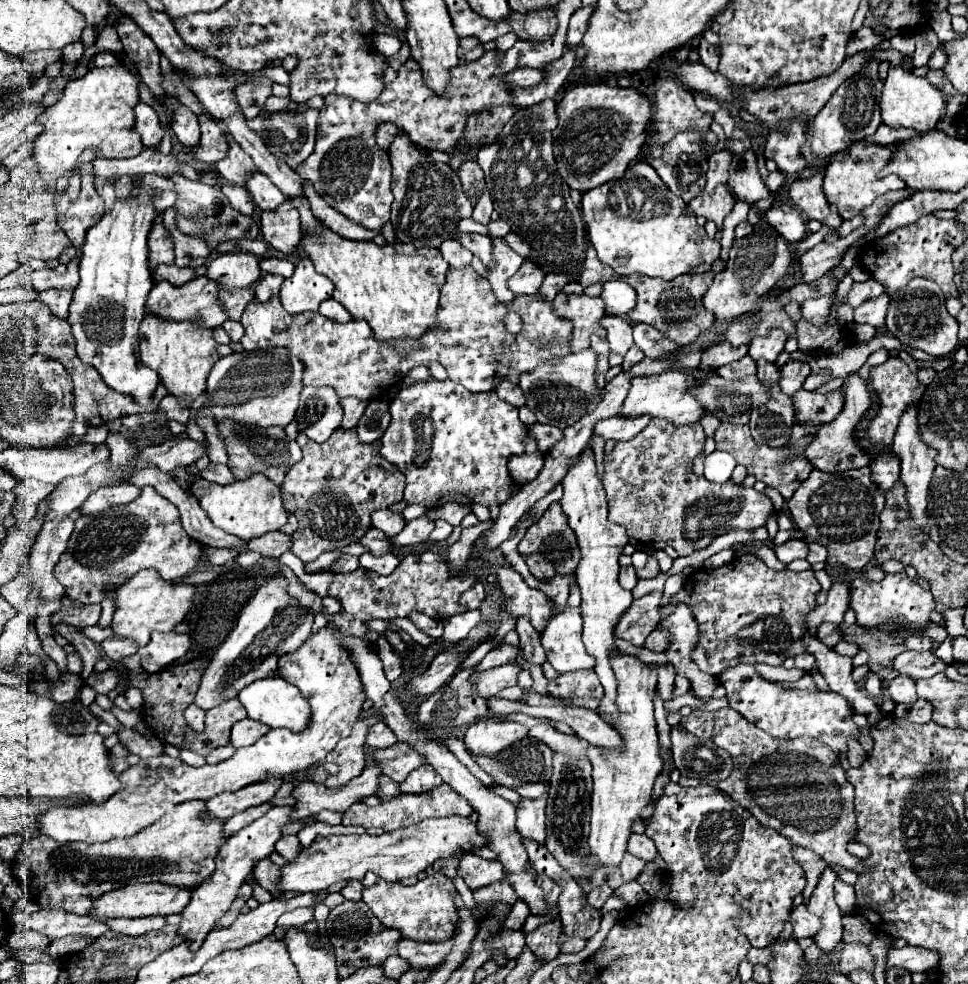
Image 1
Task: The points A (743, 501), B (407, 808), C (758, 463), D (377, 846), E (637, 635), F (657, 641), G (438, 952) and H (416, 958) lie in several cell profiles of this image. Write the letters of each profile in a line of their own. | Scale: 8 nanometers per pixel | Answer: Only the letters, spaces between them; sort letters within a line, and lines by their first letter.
A
B
C
D
E
F
G H

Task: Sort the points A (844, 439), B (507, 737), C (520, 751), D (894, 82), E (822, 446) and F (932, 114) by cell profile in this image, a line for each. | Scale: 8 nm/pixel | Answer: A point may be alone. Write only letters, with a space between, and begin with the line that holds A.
A E
B
C
D F

